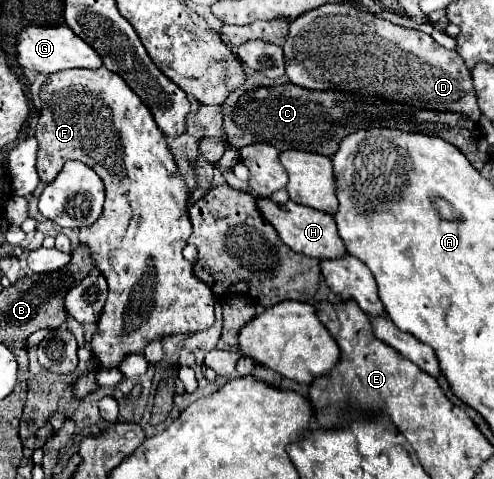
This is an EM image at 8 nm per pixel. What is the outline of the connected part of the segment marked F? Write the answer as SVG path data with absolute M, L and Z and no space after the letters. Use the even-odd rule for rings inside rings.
M68 69L48 75L40 87L42 111L36 125L38 141L38 177L50 183L68 159L84 161L90 165L106 185L104 213L96 223L80 229L80 241L88 245L96 269L100 269L108 281L108 299L100 321L96 323L98 337L92 337L92 357L96 367L80 375L72 383L76 399L82 399L100 385L96 385L96 373L100 369L116 369L124 357L138 353L156 337L166 337L174 333L196 333L212 327L214 323L214 303L216 297L204 285L204 281L194 277L192 263L182 257L182 249L192 233L188 219L188 187L178 173L174 157L166 145L164 133L156 127L154 117L148 107L136 97L136 93L126 85L122 77L100 69Z

